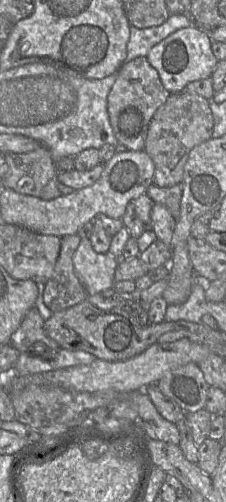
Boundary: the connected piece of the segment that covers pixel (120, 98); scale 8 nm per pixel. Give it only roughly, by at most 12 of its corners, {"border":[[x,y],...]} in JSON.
{"border":[[146,57],[124,62],[107,97],[122,148],[144,150],[170,93]]}

